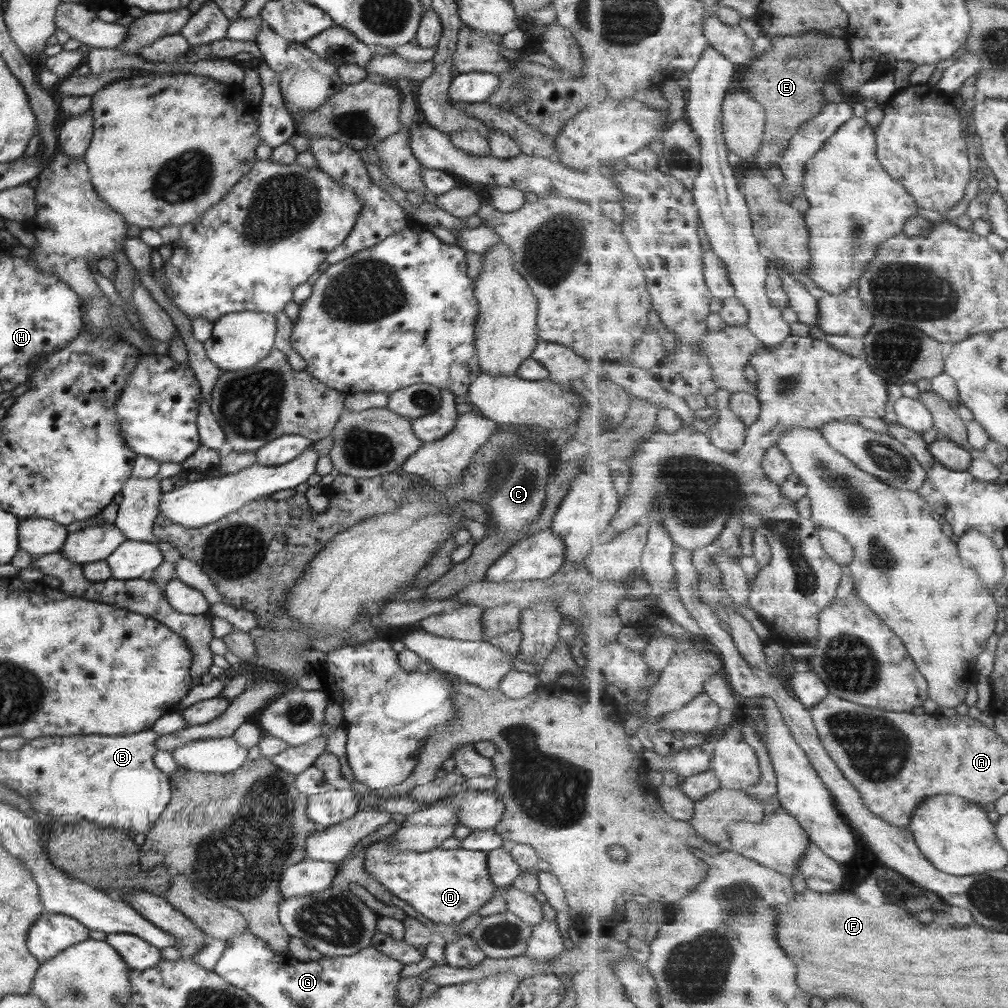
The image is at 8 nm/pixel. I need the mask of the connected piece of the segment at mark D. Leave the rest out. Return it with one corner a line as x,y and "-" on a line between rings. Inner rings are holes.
384,837
365,847
362,864
363,870
389,894
409,904
427,920
441,924
459,924
486,904
497,889
487,872
486,852
461,847
435,847
425,852
402,851
394,849

